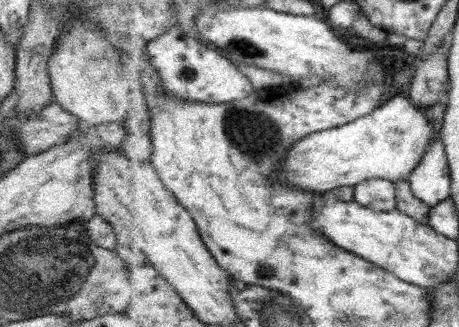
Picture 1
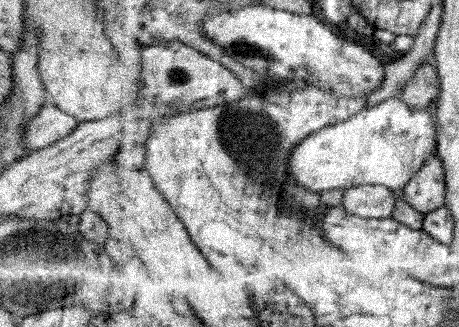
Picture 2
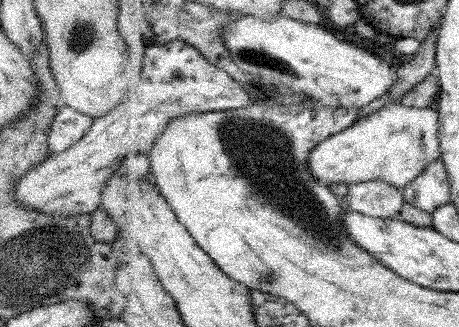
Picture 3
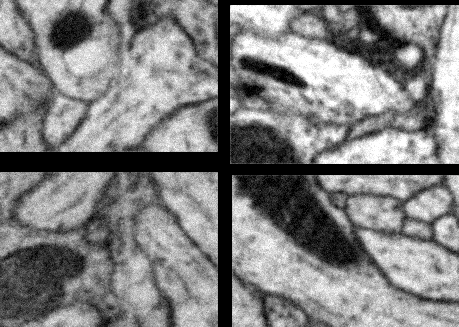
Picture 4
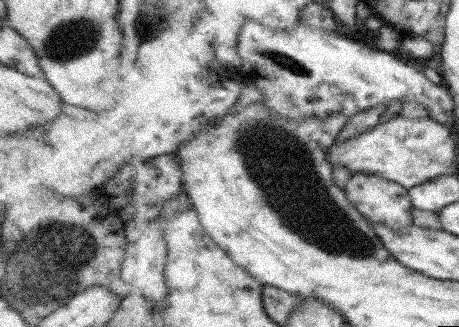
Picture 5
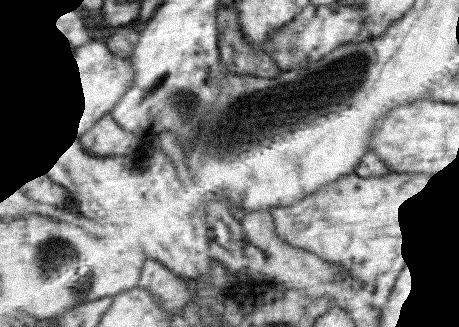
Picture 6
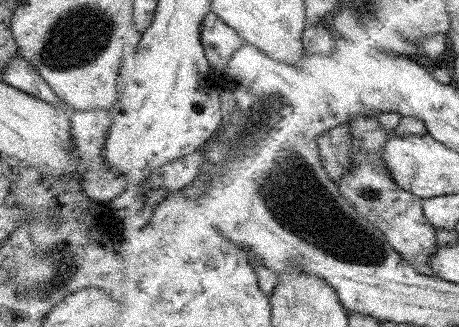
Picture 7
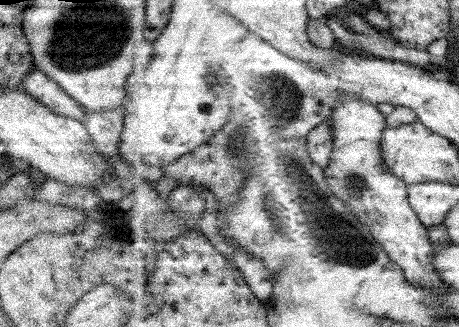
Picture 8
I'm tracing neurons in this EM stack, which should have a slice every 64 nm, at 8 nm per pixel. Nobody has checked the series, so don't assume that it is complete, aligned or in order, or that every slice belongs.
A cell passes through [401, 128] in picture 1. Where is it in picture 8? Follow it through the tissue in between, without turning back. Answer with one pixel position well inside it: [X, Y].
[416, 155]

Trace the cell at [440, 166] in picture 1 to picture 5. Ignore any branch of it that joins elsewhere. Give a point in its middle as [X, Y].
[437, 194]

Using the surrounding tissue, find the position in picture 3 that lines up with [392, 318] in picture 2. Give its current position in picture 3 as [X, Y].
[395, 323]

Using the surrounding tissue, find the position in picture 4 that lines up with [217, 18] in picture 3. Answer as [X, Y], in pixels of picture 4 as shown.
[205, 5]

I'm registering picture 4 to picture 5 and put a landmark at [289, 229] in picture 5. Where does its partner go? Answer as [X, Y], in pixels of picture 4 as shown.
[288, 243]

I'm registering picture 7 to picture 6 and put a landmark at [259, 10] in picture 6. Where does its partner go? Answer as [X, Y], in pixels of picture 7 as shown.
[395, 156]

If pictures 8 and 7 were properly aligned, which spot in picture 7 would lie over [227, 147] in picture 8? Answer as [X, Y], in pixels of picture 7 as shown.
[221, 147]

